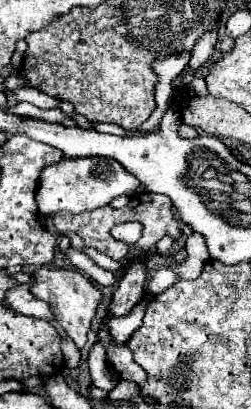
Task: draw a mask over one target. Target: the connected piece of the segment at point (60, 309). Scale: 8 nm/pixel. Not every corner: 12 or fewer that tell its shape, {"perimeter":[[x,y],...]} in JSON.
{"perimeter":[[39,269],[31,293],[83,349],[101,301],[73,269]]}

